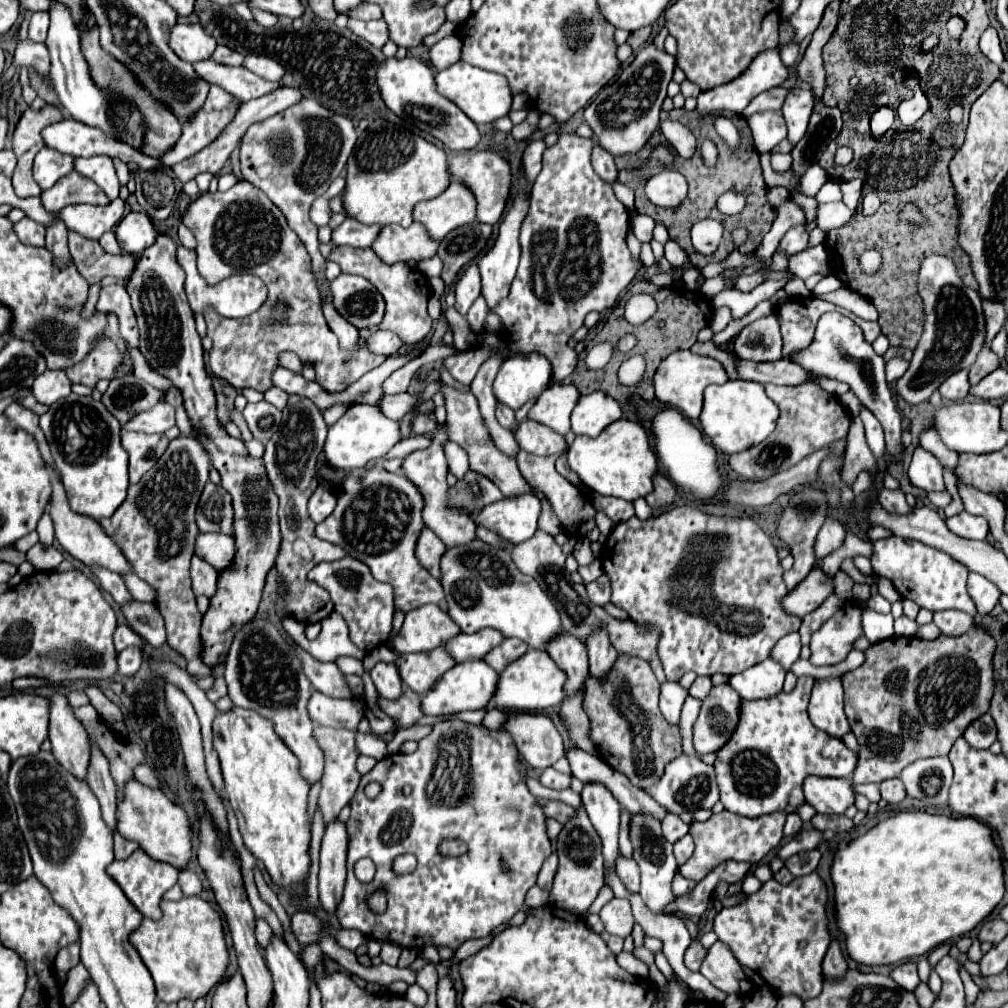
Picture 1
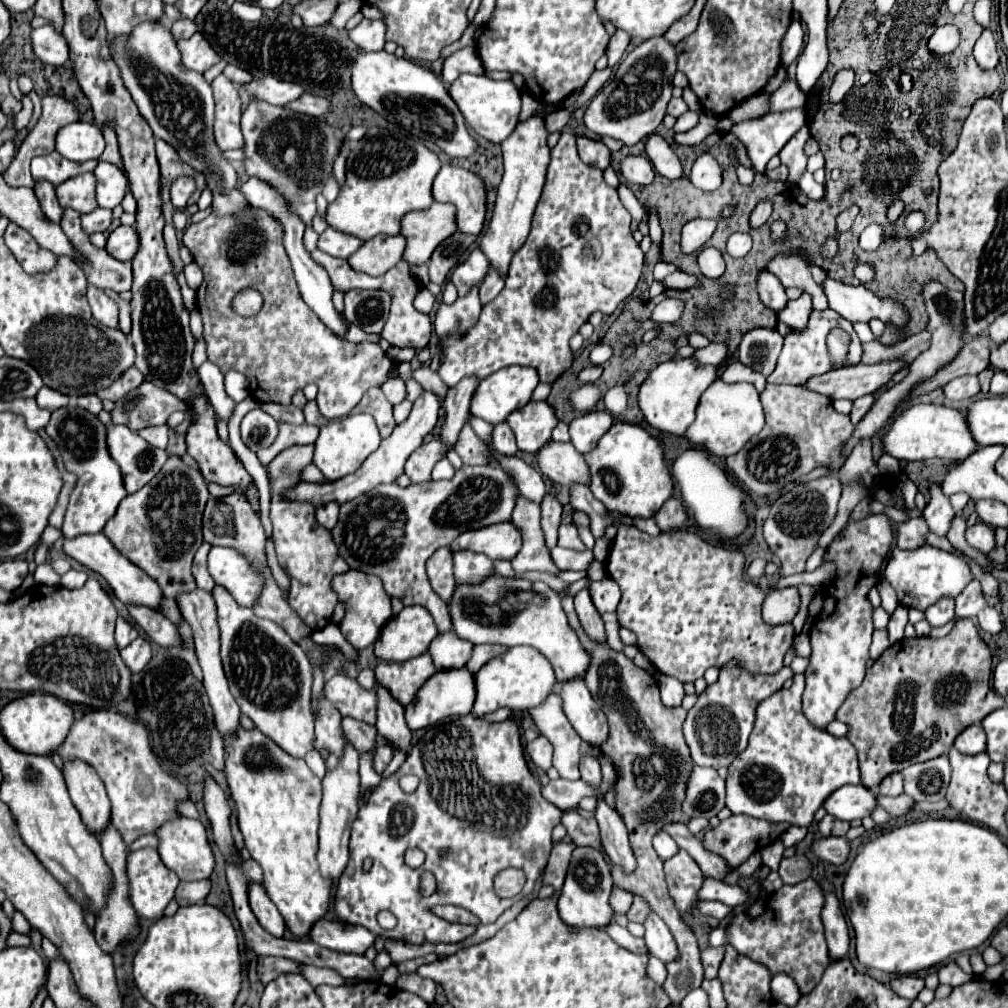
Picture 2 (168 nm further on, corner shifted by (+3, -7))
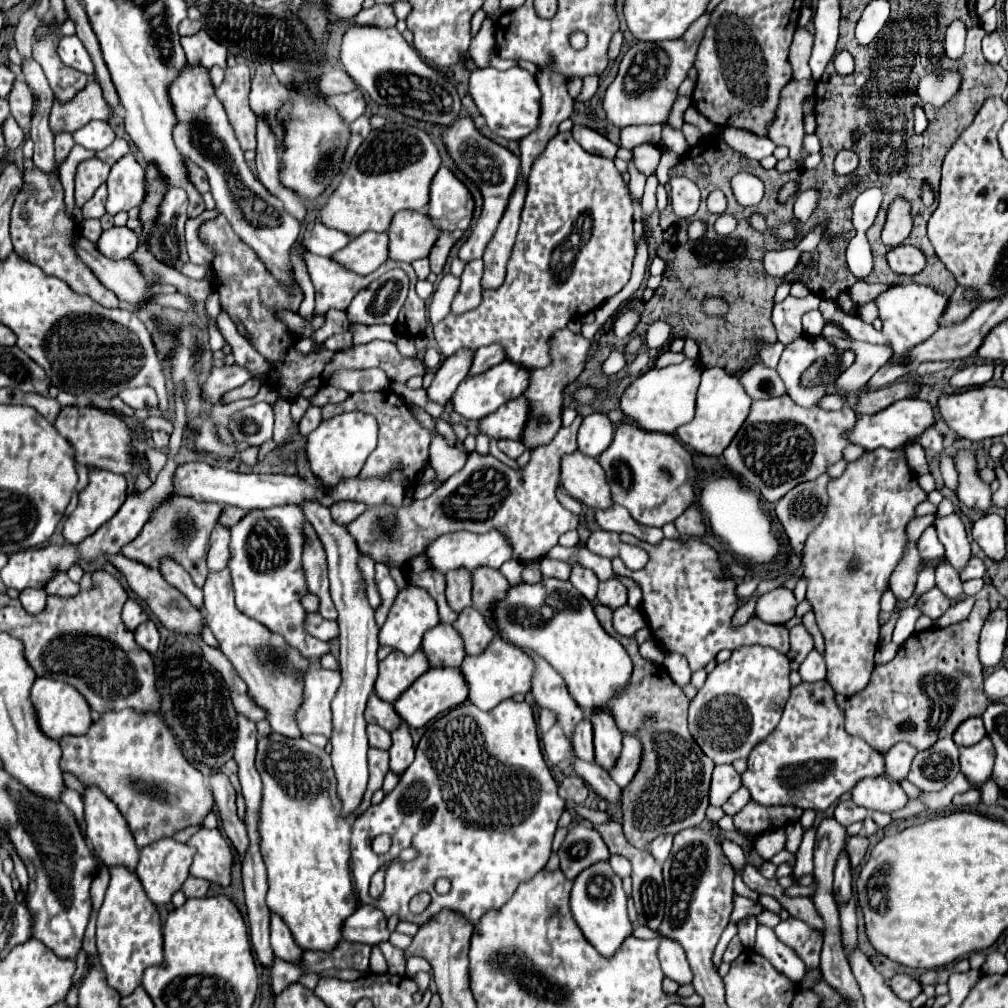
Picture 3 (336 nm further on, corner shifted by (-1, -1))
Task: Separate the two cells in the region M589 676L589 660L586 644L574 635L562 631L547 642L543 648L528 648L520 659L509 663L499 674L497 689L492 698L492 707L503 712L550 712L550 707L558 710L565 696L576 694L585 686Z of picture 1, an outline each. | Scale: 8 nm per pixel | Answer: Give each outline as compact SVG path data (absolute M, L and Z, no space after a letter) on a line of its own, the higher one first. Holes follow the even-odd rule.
M563 630L543 648L556 662L557 667L561 667L567 675L565 696L576 694L585 686L585 679L589 676L586 644Z
M528 648L520 659L509 663L499 674L497 689L492 698L492 707L503 712L550 712L550 707L558 710L565 699L567 675L561 667L546 653L544 648Z

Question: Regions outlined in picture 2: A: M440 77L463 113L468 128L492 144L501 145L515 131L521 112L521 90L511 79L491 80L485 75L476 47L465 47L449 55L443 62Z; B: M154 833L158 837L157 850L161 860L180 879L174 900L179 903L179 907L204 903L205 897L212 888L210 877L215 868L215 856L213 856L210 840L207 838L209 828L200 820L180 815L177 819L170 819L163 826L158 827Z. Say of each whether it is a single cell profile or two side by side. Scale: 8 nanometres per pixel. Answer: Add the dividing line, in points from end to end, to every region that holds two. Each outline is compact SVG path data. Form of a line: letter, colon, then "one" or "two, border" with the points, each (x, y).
A: two, border (484, 73), (463, 73), (448, 86)
B: two, border (209, 879), (194, 880), (180, 881)

